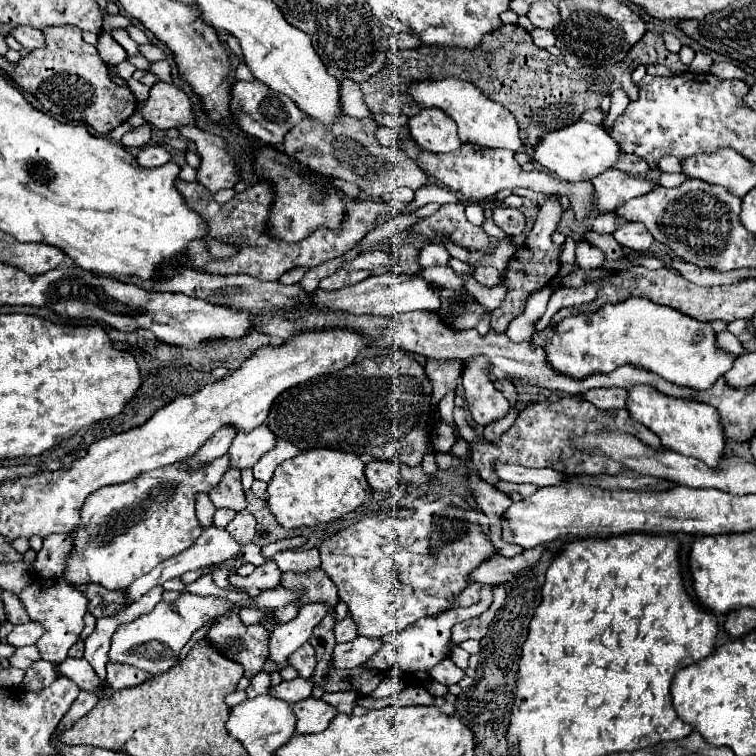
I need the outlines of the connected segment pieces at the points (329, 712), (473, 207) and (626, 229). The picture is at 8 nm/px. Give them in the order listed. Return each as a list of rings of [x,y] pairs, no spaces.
[[[302,699],[292,707],[296,715],[296,733],[320,733],[336,717],[336,709],[322,699]]]
[[[469,204],[465,207],[466,218],[476,226],[484,223],[484,208],[480,204]]]
[[[632,221],[618,227],[612,235],[622,247],[628,247],[628,249],[632,249],[636,253],[648,253],[652,243],[654,243],[654,237],[648,233],[648,229],[644,225],[632,223]]]

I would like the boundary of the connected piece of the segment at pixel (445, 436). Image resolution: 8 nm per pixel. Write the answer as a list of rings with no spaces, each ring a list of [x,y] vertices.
[[[440,421],[436,427],[434,427],[434,449],[440,451],[440,453],[448,453],[452,449],[452,445],[456,443],[456,433],[454,433],[454,427]]]

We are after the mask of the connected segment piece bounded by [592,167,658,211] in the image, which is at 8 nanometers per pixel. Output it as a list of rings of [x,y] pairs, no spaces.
[[[608,169],[592,179],[596,189],[596,205],[600,211],[612,211],[628,199],[642,197],[658,187],[656,181],[646,177],[632,177],[618,169]]]

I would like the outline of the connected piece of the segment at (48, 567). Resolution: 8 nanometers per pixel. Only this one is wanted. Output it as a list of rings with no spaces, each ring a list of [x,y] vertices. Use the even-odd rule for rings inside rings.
[[[54,535],[44,539],[42,549],[38,551],[36,561],[32,563],[36,573],[40,577],[48,577],[48,579],[60,579],[62,577],[62,569],[66,567],[66,559],[70,555],[72,549],[72,537],[70,535]]]

